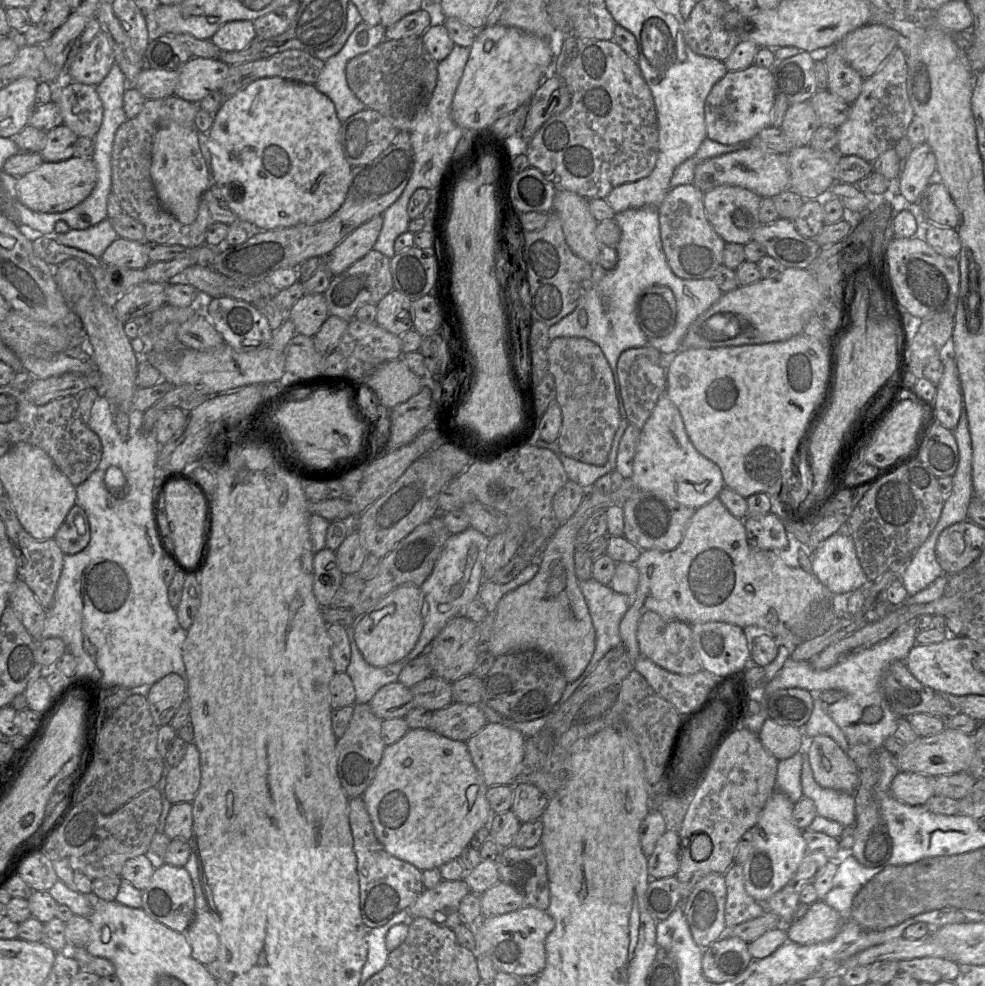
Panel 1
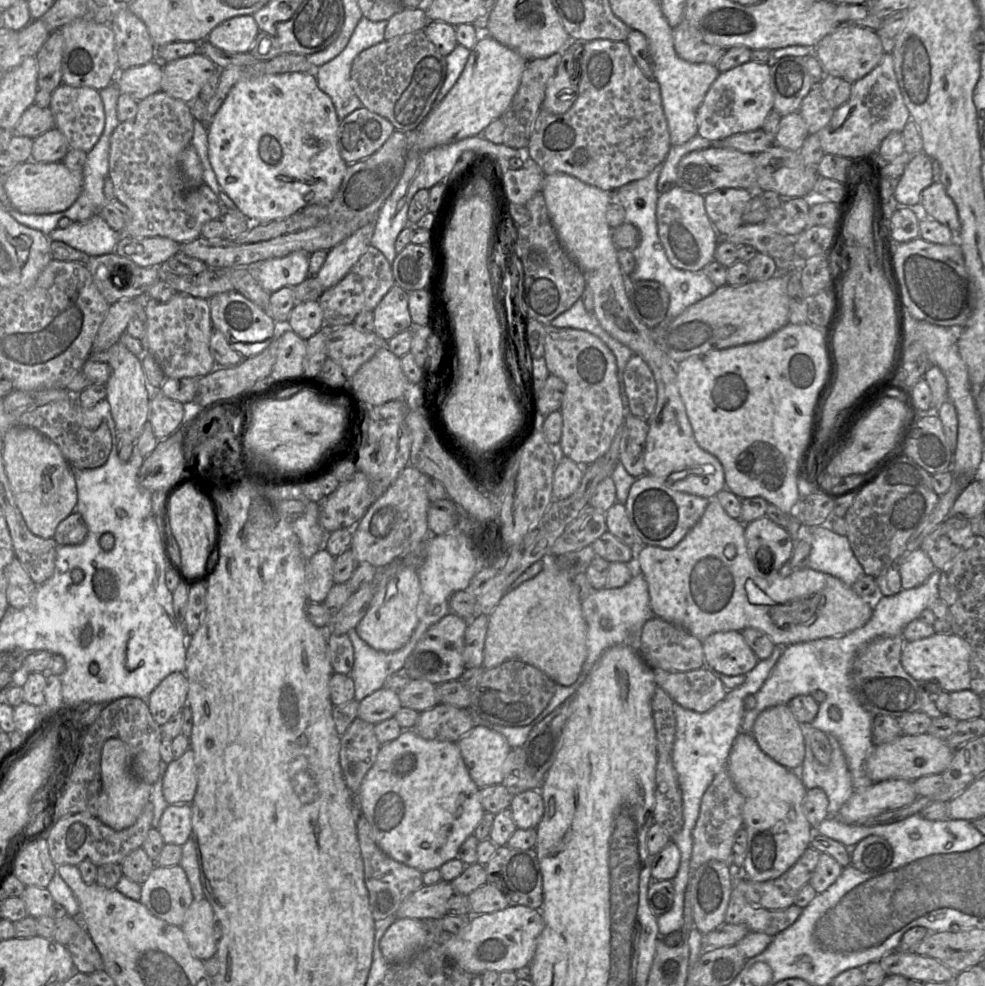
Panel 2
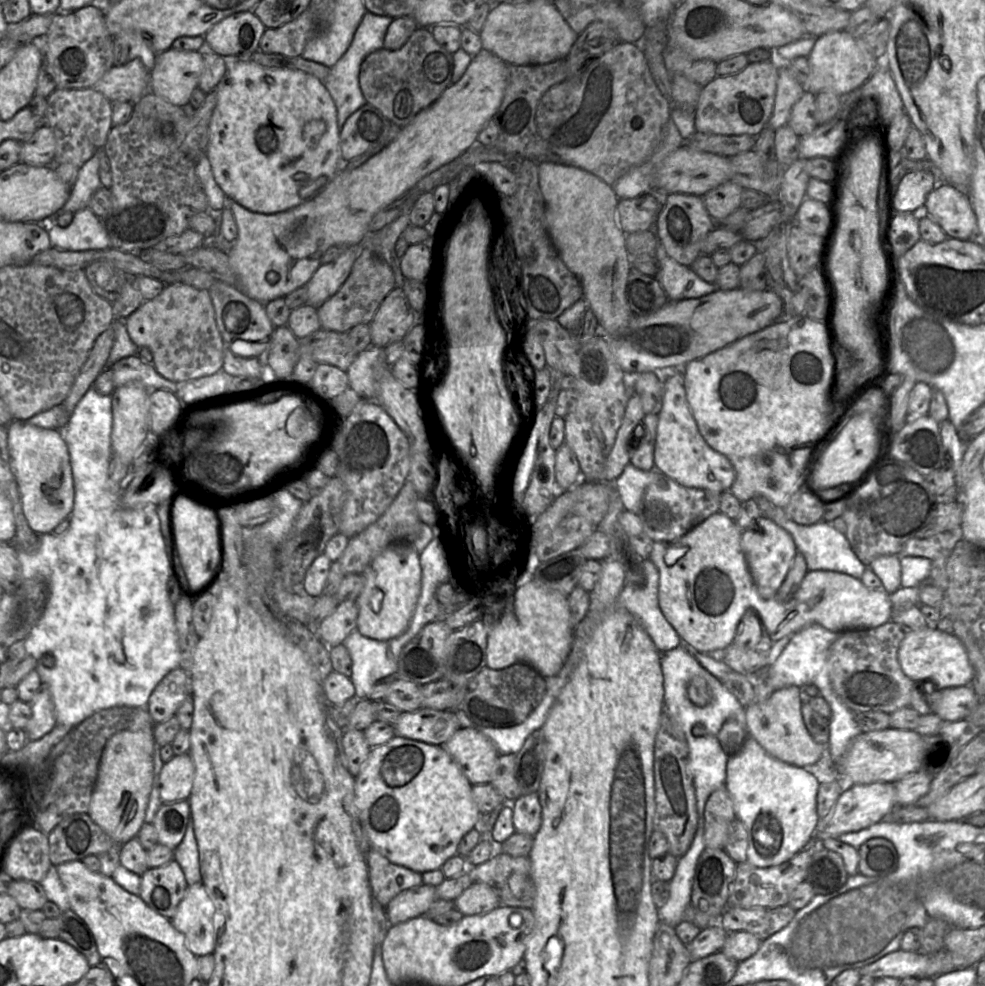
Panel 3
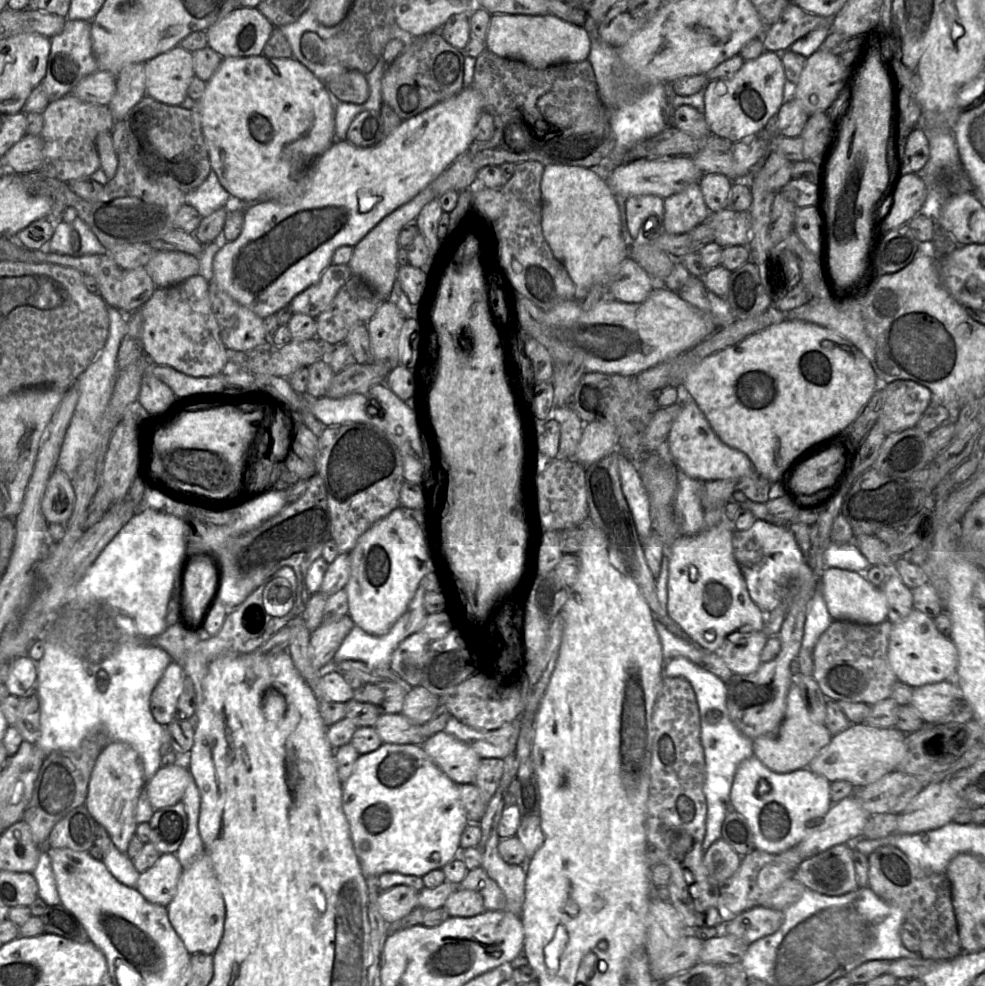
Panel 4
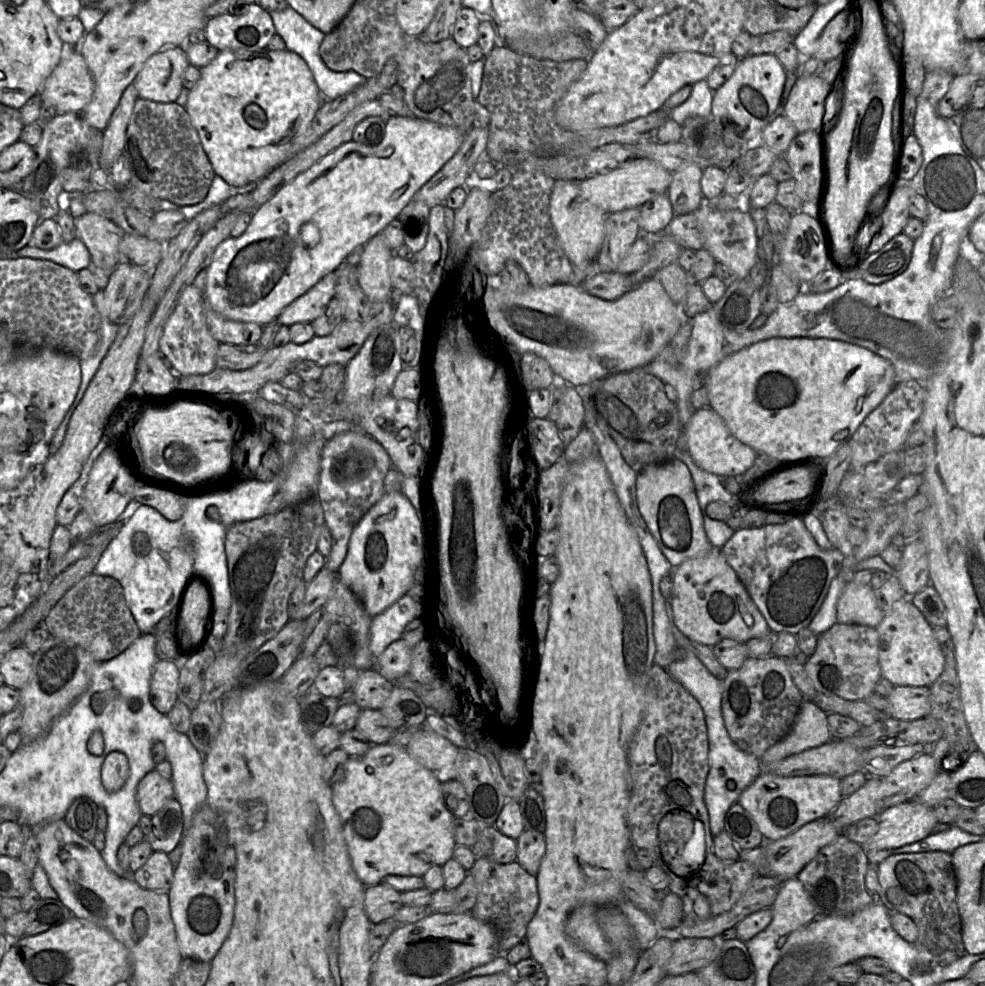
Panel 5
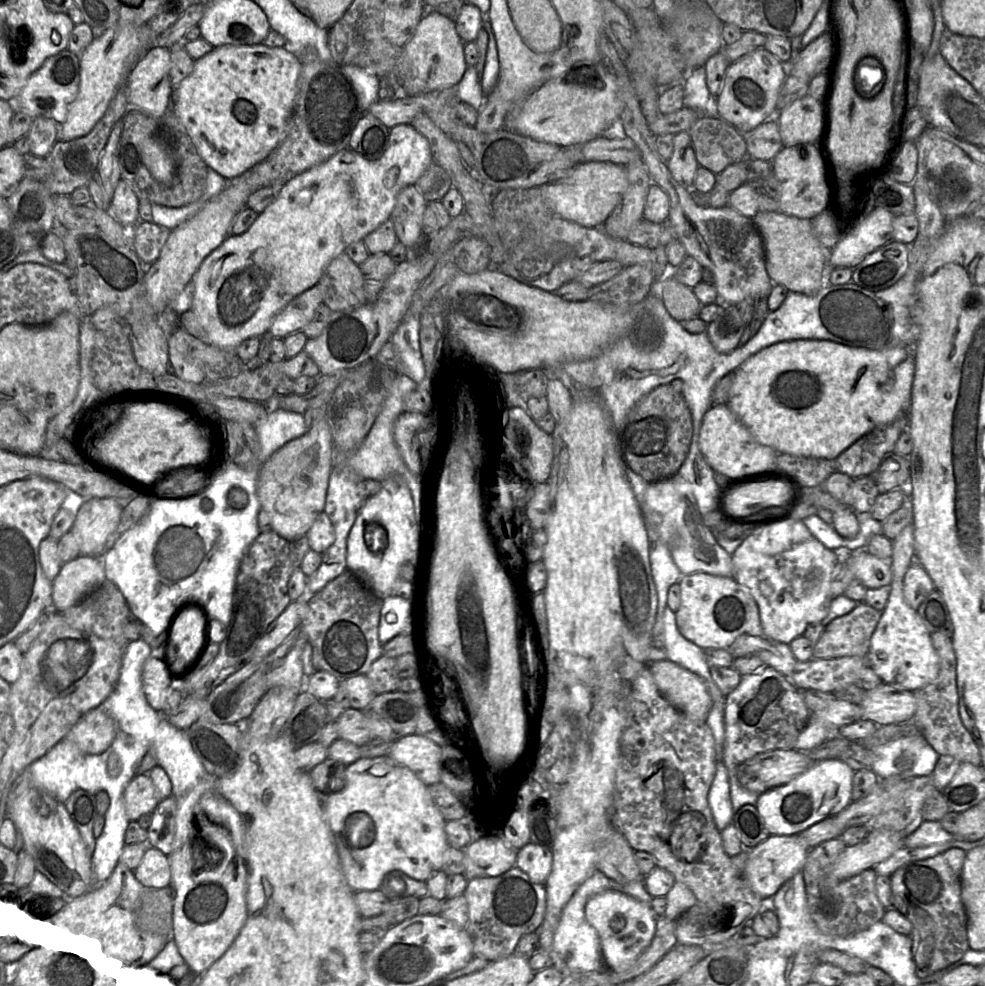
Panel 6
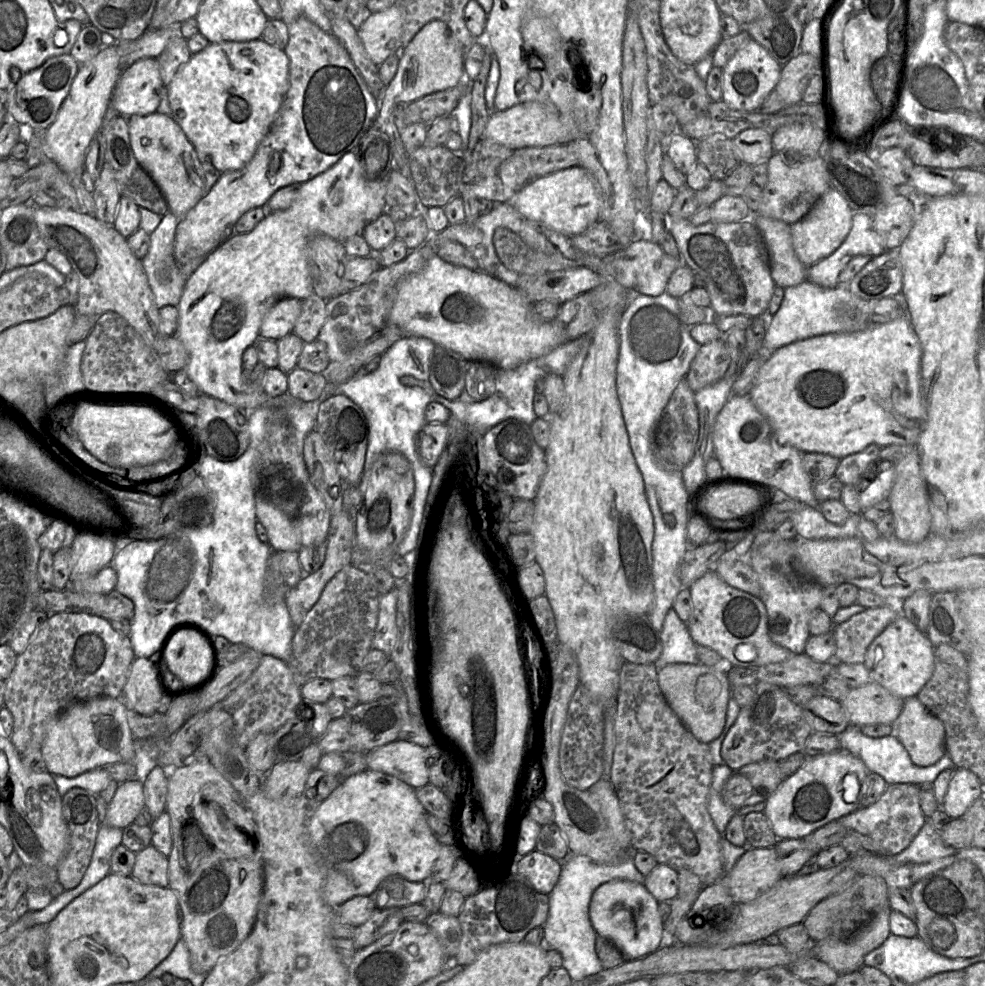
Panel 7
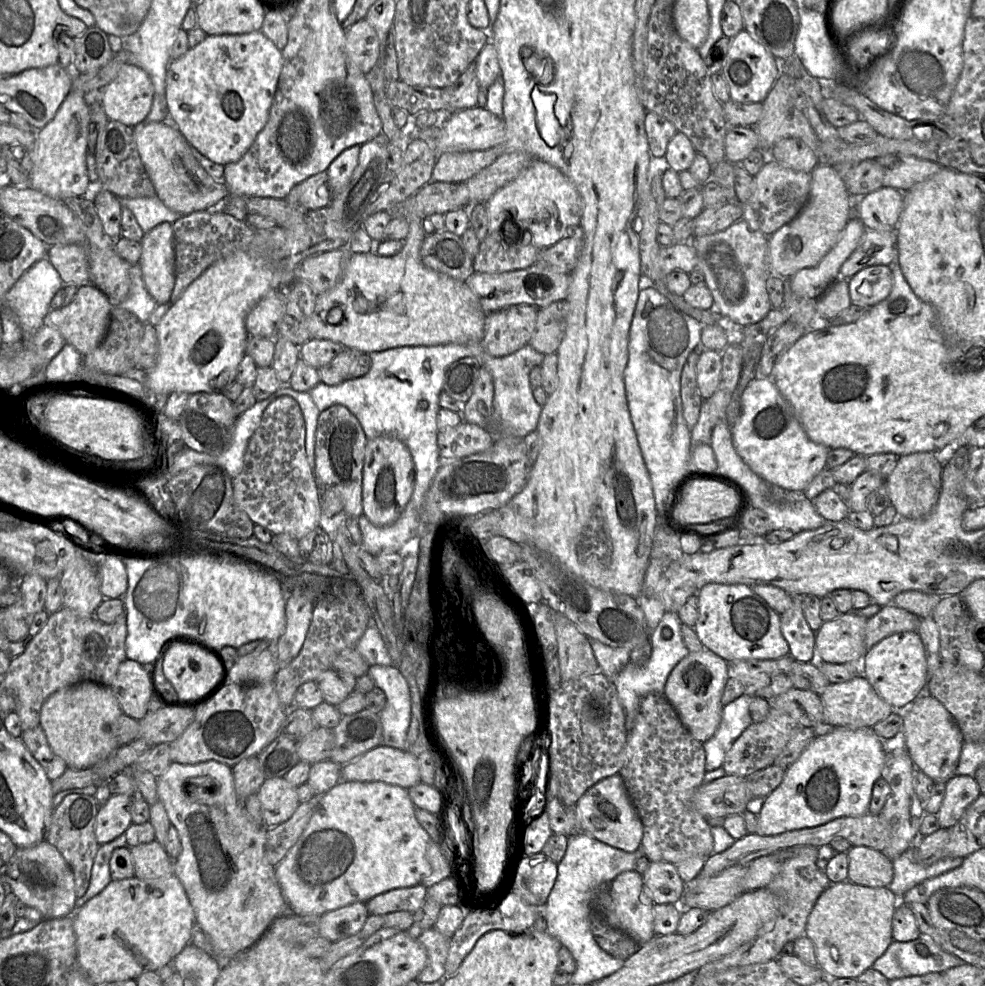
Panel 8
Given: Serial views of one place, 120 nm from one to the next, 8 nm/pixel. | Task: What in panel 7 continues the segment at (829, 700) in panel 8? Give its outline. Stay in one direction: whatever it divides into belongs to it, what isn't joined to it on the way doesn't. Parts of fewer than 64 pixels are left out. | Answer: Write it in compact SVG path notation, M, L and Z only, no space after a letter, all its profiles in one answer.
M871 681L864 686L851 688L847 696L838 702L840 702L844 708L850 726L861 728L869 724L892 724L896 722L902 711L904 701L905 700L893 695L880 684Z

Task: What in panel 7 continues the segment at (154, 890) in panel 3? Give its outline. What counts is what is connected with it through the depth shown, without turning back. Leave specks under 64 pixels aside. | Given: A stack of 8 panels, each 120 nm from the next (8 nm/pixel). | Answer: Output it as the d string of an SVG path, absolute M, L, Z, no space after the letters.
M153 845L136 853L136 860L131 876L142 884L167 887L168 858Z

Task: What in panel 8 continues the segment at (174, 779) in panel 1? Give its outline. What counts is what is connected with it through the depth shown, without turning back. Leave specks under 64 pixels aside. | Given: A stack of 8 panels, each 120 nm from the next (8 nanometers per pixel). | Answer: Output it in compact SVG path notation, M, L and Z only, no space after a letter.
M126 794L111 795L108 801L99 807L96 817L95 836L99 845L113 841L120 835L124 834L132 824L131 806L134 796Z

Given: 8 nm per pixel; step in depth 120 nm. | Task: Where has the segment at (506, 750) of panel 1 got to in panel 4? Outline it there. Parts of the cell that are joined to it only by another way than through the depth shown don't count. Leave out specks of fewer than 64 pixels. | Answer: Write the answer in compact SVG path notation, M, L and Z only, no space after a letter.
M445 731L430 736L421 746L453 782L474 783L482 758L470 746Z

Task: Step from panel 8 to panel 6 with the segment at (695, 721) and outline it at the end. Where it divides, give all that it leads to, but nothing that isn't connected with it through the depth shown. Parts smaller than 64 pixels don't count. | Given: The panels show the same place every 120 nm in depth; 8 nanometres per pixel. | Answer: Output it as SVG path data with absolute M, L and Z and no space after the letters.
M667 659L648 667L659 691L675 708L694 721L706 721L713 701L698 675Z

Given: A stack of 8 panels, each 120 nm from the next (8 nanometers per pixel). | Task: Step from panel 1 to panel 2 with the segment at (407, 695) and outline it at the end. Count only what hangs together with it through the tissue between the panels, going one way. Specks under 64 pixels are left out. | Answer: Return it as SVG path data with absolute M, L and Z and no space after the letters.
M383 687L359 702L357 717L376 725L394 717L401 707L398 692Z

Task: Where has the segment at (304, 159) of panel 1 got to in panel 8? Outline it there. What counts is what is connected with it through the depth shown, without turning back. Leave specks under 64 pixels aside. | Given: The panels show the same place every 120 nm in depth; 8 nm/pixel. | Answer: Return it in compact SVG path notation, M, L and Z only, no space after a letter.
M260 30L245 34L207 35L181 57L171 60L165 78L168 116L187 142L211 161L226 165L248 151L266 125L283 67L282 50Z

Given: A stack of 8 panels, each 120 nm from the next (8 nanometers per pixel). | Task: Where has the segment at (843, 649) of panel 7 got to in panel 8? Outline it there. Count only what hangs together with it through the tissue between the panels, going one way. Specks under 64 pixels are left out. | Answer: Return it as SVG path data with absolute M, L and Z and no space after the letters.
M888 604L880 608L867 619L864 644L866 652L879 641L895 633L918 632L921 618L894 605Z

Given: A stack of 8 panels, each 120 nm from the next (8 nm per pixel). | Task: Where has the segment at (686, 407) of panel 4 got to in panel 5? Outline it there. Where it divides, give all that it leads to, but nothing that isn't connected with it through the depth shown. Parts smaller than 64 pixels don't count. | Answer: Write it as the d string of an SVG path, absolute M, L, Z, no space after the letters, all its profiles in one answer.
M710 407L696 409L683 428L688 450L694 462L703 470L719 477L740 477L754 463L757 453L738 440L723 419Z

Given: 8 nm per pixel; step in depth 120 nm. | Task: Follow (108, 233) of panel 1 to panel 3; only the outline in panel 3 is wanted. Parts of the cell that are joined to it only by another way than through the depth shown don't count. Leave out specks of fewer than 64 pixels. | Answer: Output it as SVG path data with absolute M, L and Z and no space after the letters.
M88 207L74 213L67 227L53 225L48 232L51 247L67 251L104 250L112 248L101 220Z

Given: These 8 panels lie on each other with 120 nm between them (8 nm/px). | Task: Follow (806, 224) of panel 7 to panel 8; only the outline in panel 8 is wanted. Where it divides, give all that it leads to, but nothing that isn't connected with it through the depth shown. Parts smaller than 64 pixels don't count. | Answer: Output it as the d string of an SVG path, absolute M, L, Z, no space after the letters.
M819 164L811 172L809 198L794 220L783 225L769 236L768 265L771 274L790 278L797 271L816 265L837 243L849 221L853 199L837 170Z

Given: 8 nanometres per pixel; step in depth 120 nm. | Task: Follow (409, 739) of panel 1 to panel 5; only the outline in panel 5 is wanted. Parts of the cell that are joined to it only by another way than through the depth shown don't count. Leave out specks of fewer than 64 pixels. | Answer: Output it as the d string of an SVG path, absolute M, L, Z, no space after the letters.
M388 742L379 745L372 745L370 749L360 757L350 757L346 764L344 778L332 785L332 800L342 822L343 835L353 869L366 887L381 883L387 875L423 876L431 867L442 867L453 856L453 852L457 846L455 841L456 818L445 805L442 793L442 783L436 778L432 771L414 759L405 747Z

